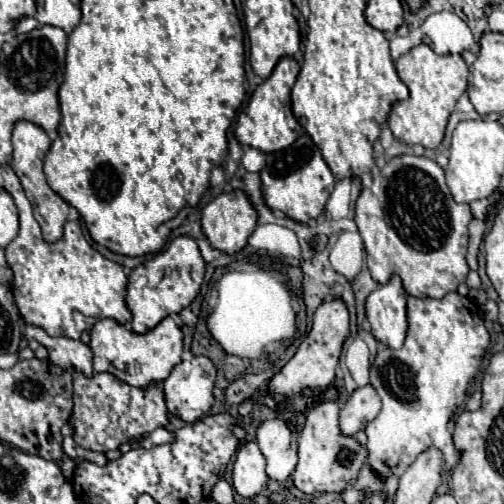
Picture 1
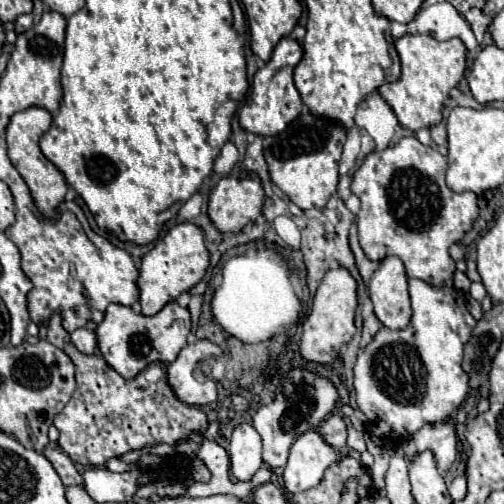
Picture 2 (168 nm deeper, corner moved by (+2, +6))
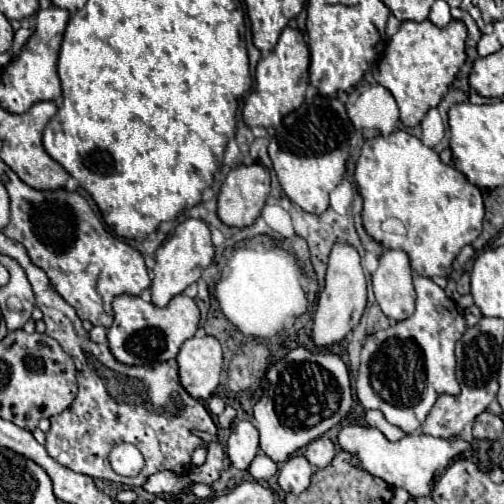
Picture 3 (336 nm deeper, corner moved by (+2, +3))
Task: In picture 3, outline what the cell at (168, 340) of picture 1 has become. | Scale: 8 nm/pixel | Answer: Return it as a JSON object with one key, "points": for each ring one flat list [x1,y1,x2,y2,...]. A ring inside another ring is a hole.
{"points":[[121,295,113,301,115,321,107,331,111,353,117,361,125,365,149,365,159,361,175,359,183,341,195,335,199,329,199,307,195,299,187,295,177,295,169,301,167,307,157,307,151,301,143,301,141,297]]}

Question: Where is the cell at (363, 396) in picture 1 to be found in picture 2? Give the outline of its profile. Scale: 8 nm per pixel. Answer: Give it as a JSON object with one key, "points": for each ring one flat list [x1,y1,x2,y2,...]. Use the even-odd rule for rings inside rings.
{"points":[[331,414,321,426,319,426,321,436,335,448,343,448,347,440,347,424,339,414]]}

